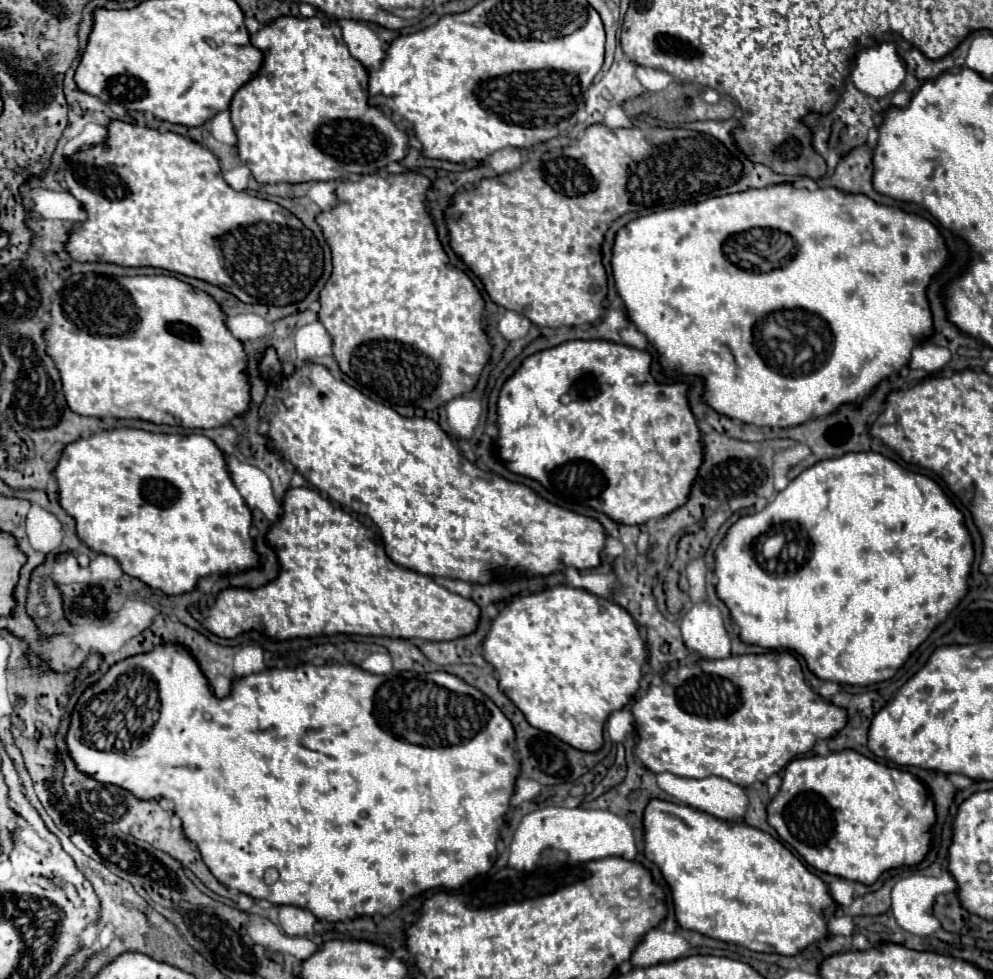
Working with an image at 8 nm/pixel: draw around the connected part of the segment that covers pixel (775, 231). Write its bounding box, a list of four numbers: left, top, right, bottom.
[611,185,951,427]

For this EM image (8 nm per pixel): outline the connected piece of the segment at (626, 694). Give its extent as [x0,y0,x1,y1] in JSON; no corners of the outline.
[483,585,647,753]

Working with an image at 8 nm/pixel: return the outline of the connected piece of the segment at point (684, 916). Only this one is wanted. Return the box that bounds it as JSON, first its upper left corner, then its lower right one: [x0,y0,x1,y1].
[643,799,837,955]

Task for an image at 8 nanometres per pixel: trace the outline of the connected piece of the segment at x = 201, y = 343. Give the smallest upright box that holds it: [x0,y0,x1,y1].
[45,273,251,429]

